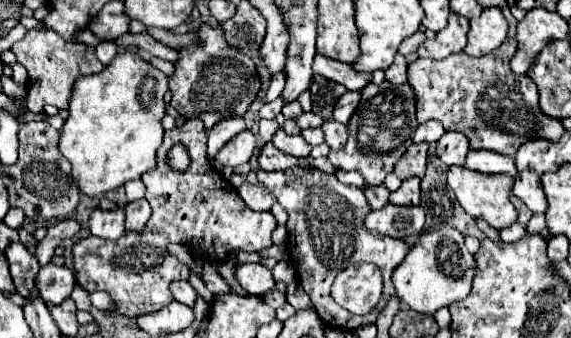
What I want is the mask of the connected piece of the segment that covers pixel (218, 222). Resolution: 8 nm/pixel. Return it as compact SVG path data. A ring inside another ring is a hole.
M198 118L186 120L180 128L174 126L172 130L166 130L158 150L158 166L142 174L142 182L146 186L146 200L152 206L152 216L142 232L126 232L114 242L88 236L72 246L78 284L86 292L108 292L116 310L128 318L158 312L168 306L174 300L170 284L174 280L188 280L190 268L180 264L166 250L170 242L180 242L192 254L216 262L232 256L236 248L260 252L272 246L272 232L276 228L272 212L250 210L232 184L206 160L206 132ZM174 144L188 146L192 164L184 172L174 170L168 164L168 150Z

